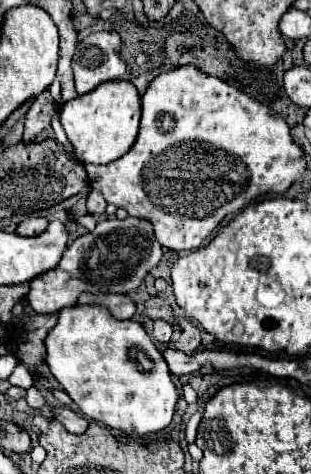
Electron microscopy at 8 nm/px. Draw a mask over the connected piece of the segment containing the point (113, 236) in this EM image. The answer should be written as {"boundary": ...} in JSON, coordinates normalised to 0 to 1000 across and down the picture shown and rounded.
{"boundary":[[[408,458],[395,466],[325,466],[299,487],[260,496],[235,517],[215,521],[177,572],[158,572],[151,580],[100,593],[93,631],[106,639],[106,656],[158,665],[209,648],[235,648],[248,643],[248,627],[260,618],[312,622],[331,614],[421,622],[453,605],[473,576],[518,551],[518,525],[524,521],[505,513],[492,479],[486,470],[473,470],[473,462]]]}

